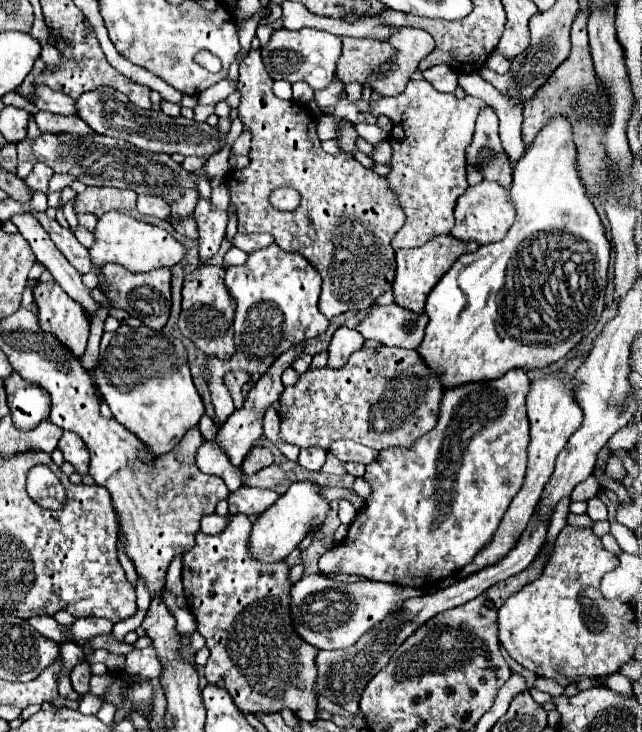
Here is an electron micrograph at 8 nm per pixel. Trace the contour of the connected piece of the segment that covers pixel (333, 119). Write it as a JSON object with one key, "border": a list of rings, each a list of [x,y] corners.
{"border":[[[321,116],[319,120],[317,120],[317,132],[319,132],[319,138],[321,140],[333,140],[339,132],[335,132],[335,130],[339,130],[339,122],[341,122],[341,118],[337,118],[337,116]]]}

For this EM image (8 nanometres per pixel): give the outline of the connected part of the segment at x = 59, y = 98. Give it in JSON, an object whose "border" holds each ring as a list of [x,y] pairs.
{"border":[[[37,86],[35,88],[35,104],[39,110],[45,110],[45,112],[53,112],[53,114],[61,114],[61,116],[77,116],[77,110],[73,108],[75,100],[61,94],[61,92],[55,92],[47,86]]]}

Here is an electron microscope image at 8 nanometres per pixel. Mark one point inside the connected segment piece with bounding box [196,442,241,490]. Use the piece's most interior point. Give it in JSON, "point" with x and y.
{"point":[210,459]}

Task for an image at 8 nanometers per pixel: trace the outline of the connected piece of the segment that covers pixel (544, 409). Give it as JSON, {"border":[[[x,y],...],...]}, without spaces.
{"border":[[[561,372],[555,374],[547,374],[535,382],[531,382],[531,390],[527,396],[527,414],[529,414],[529,422],[531,422],[531,444],[529,444],[529,464],[527,464],[527,474],[525,474],[525,482],[521,486],[521,492],[513,498],[509,512],[505,514],[505,520],[501,520],[501,528],[497,528],[497,536],[493,536],[493,544],[489,544],[489,548],[481,548],[481,552],[477,554],[477,560],[469,562],[465,568],[461,568],[461,572],[457,572],[455,580],[463,580],[473,576],[475,572],[487,568],[489,564],[497,564],[501,562],[513,548],[513,544],[517,544],[517,536],[513,536],[513,532],[523,532],[527,522],[531,520],[531,514],[535,512],[539,500],[541,500],[541,492],[545,488],[545,484],[549,482],[553,468],[555,468],[555,460],[559,456],[559,452],[565,448],[569,436],[581,426],[581,408],[577,406],[573,392],[577,386],[577,380],[573,380],[573,388],[567,390],[561,382]]]}

